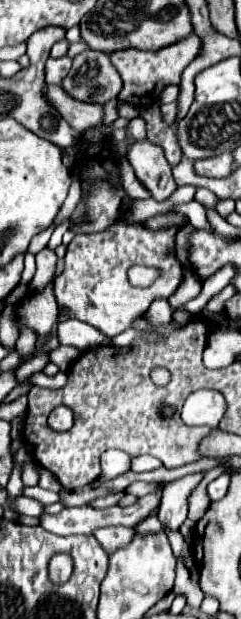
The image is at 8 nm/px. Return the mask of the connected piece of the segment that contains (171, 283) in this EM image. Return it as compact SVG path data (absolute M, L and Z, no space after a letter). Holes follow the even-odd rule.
M123 219L101 233L77 233L67 245L65 271L55 279L55 299L59 305L59 321L77 319L93 325L107 337L115 337L129 329L143 315L155 297L169 297L181 283L181 263L173 253L173 237L177 227L167 231L151 231L141 223L127 225ZM131 265L155 267L161 275L149 287L133 287L127 279Z

